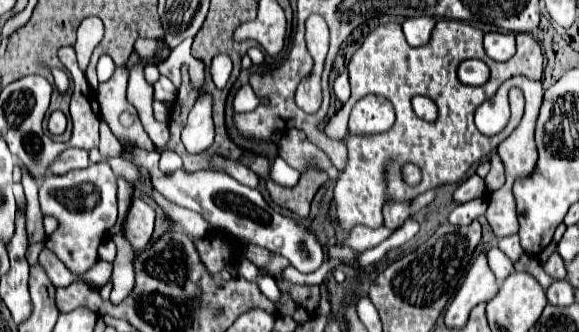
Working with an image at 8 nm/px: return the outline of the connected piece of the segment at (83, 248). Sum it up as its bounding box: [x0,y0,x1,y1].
[39,161,117,273]

